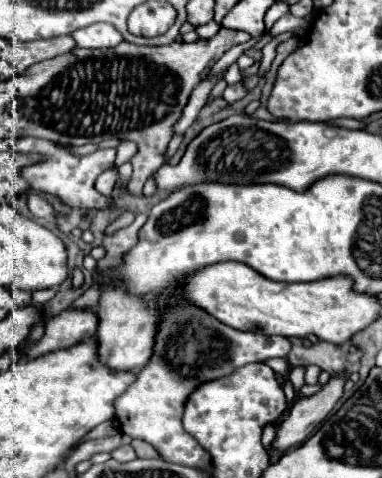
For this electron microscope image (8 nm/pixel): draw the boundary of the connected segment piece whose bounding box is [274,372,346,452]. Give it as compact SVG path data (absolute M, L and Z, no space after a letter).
M338 372L332 376L316 394L302 396L294 402L290 416L282 426L278 426L278 438L274 448L286 452L292 446L300 446L312 430L330 414L334 404L342 398L342 388L346 384L346 374Z

